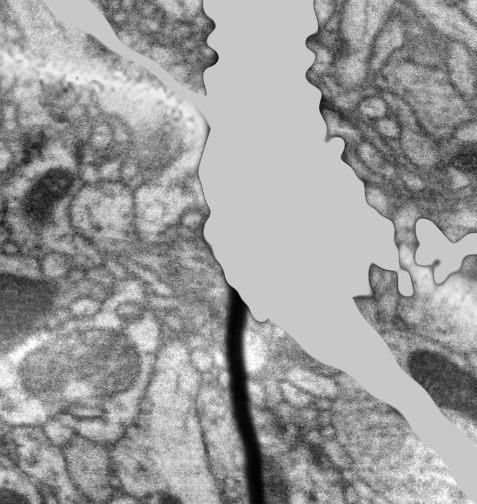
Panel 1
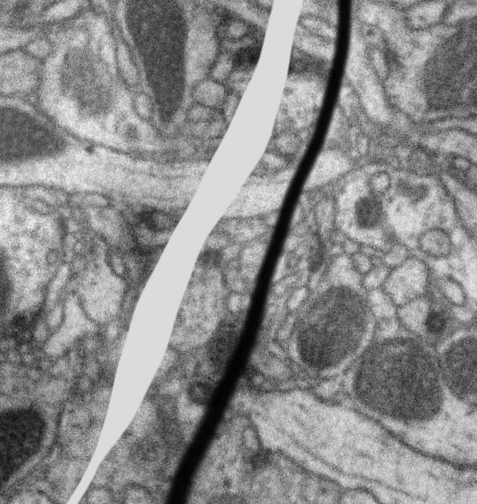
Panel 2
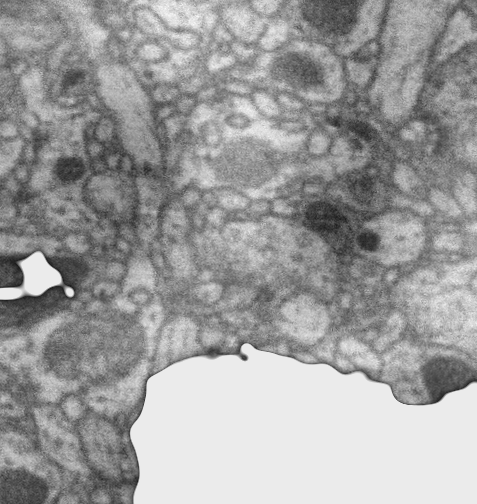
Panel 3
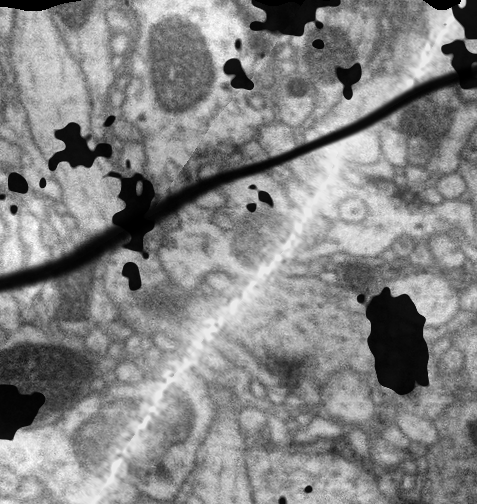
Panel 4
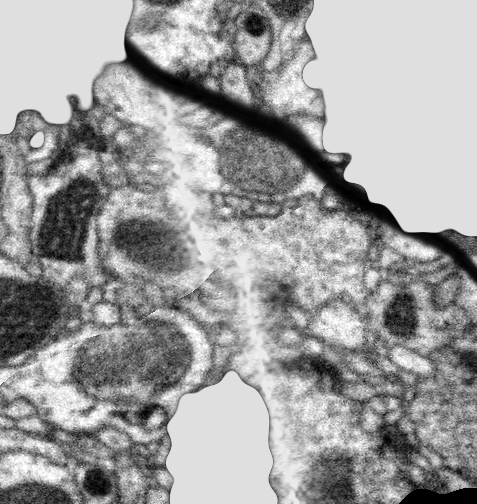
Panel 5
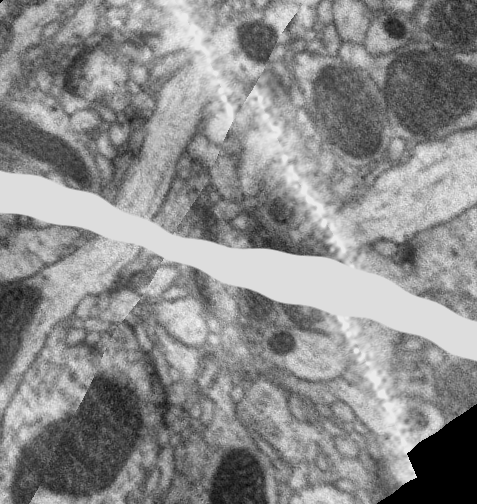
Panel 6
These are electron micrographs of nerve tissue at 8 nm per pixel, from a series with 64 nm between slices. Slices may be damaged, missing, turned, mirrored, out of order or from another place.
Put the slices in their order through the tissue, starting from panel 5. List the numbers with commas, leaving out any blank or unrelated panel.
5, 4, 1, 3, 2, 6

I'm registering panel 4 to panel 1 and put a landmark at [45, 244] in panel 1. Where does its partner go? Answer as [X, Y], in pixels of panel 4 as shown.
[88, 314]

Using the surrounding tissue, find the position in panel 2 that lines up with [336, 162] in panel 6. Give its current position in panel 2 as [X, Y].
[284, 345]

